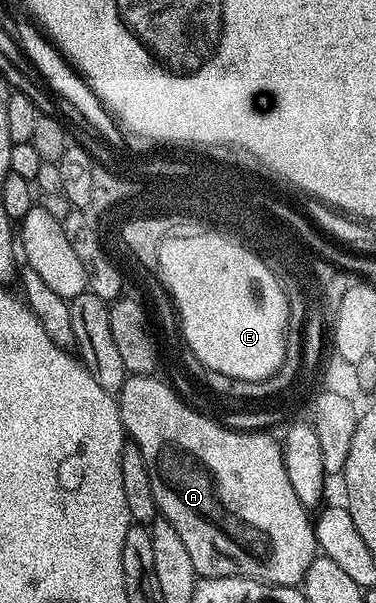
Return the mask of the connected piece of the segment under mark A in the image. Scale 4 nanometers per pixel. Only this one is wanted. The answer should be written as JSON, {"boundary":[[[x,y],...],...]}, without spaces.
{"boundary":[[[151,373],[127,377],[121,391],[116,395],[118,412],[122,418],[125,434],[138,446],[144,457],[144,465],[148,469],[148,477],[152,481],[152,493],[161,518],[167,519],[172,525],[172,529],[176,529],[180,541],[184,541],[188,553],[192,556],[192,565],[196,565],[198,576],[204,579],[215,579],[229,575],[242,575],[245,579],[258,579],[262,583],[274,583],[278,587],[298,587],[304,573],[308,573],[308,565],[316,557],[318,542],[314,536],[311,512],[300,501],[300,497],[296,497],[296,492],[288,481],[288,472],[284,470],[281,442],[270,435],[262,435],[264,433],[261,430],[224,429],[221,422],[206,423],[208,419],[205,414],[196,413],[190,404],[183,402],[181,396],[165,378],[157,379],[156,376],[157,374]]]}

